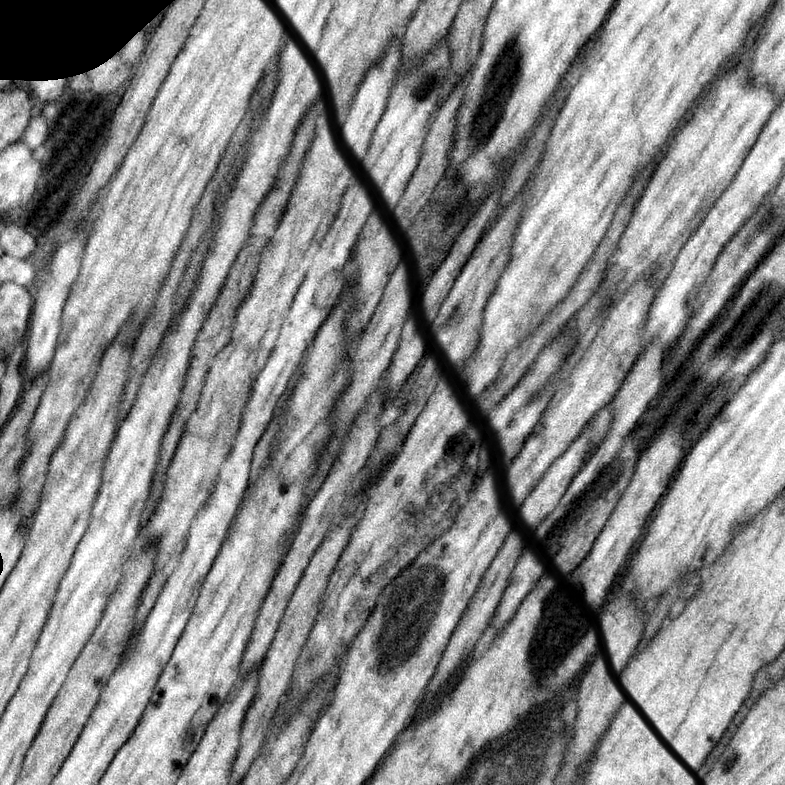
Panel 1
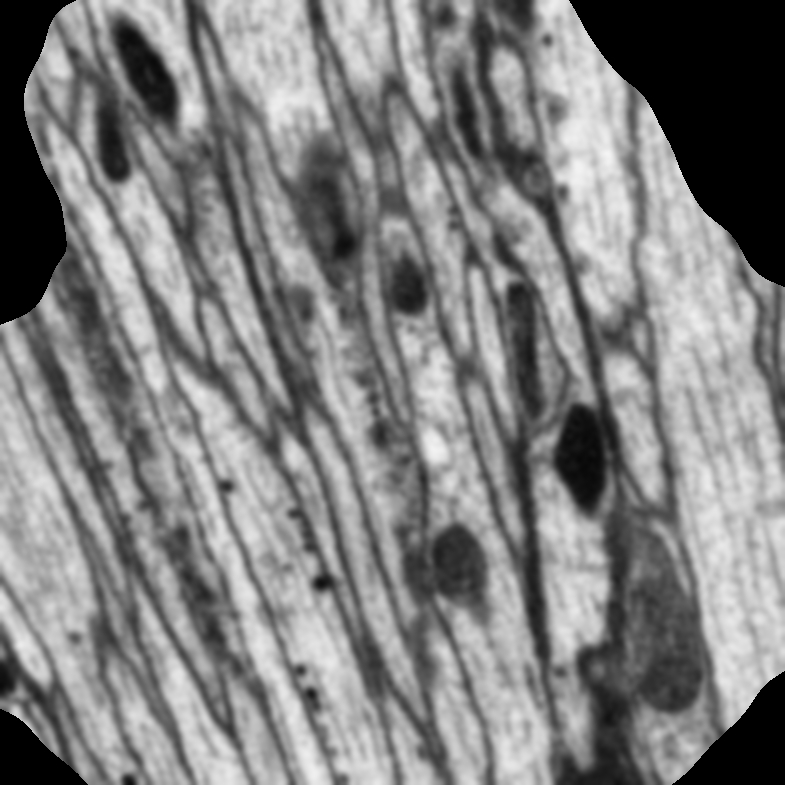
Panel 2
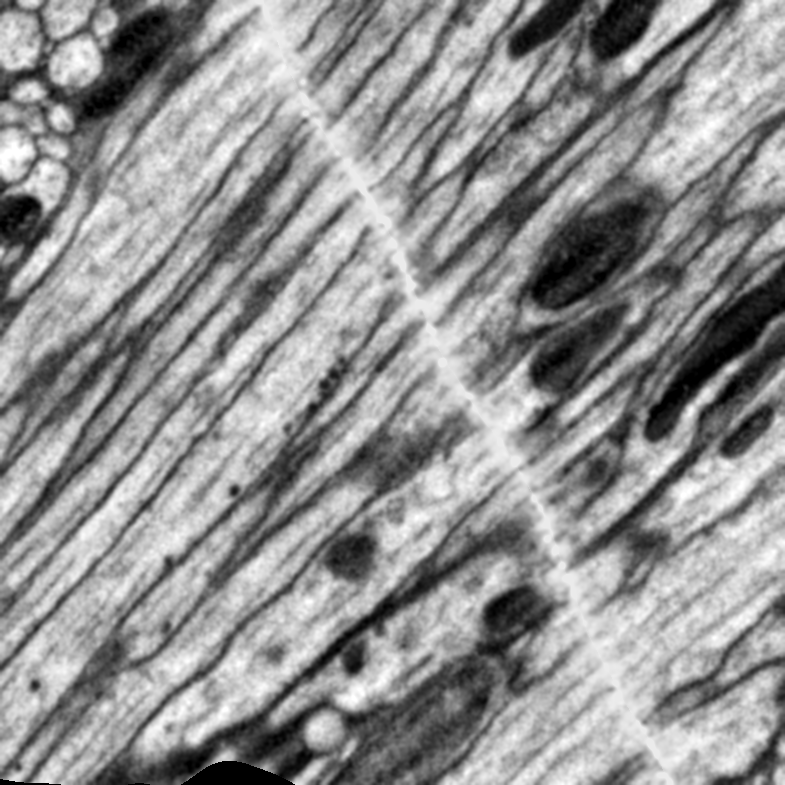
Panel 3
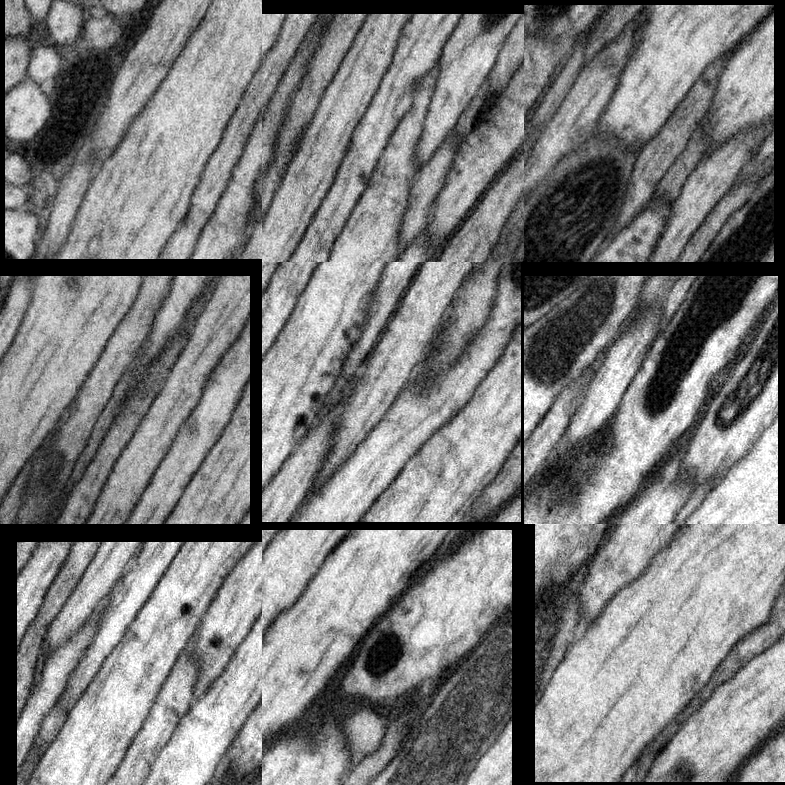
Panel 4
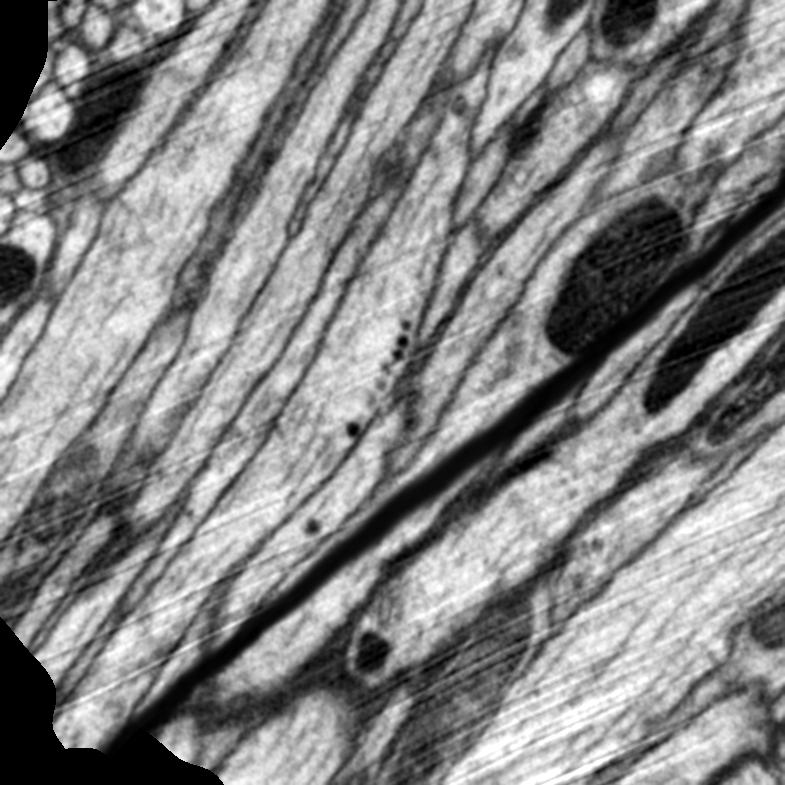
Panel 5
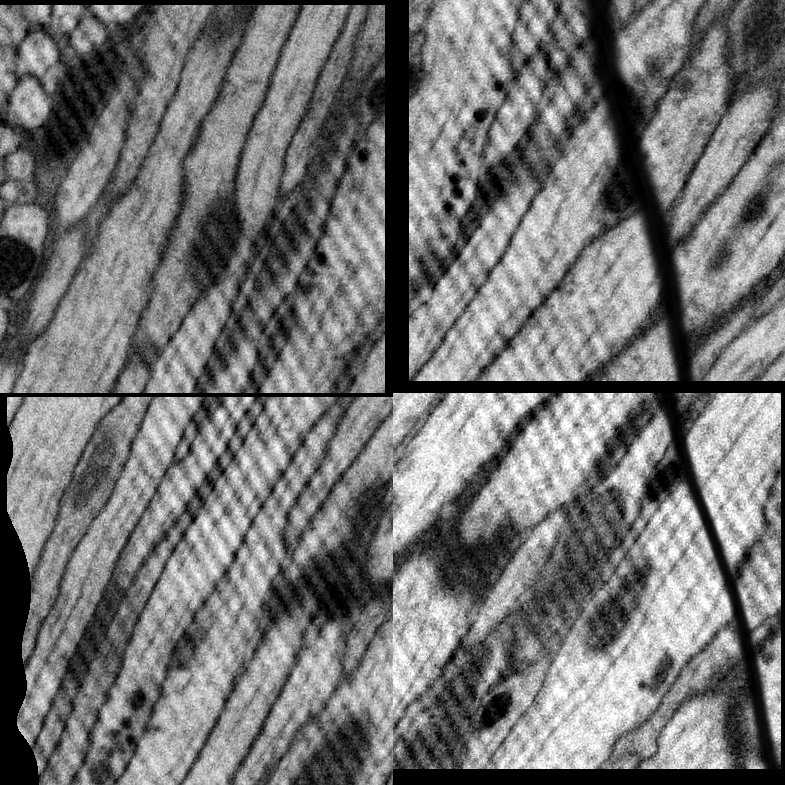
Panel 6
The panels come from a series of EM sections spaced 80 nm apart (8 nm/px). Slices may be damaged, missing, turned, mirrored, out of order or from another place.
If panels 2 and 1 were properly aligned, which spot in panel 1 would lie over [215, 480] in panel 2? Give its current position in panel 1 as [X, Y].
[300, 362]

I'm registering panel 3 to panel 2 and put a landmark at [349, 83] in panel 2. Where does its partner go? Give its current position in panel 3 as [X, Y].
[704, 213]

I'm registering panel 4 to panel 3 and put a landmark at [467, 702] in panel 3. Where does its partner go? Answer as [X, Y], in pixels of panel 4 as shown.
[501, 684]

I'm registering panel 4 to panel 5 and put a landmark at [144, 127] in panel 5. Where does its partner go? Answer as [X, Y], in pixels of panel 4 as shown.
[115, 118]

